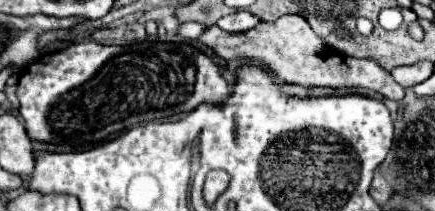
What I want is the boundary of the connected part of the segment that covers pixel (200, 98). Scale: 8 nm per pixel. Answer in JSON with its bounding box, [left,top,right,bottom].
[17,42,233,148]

